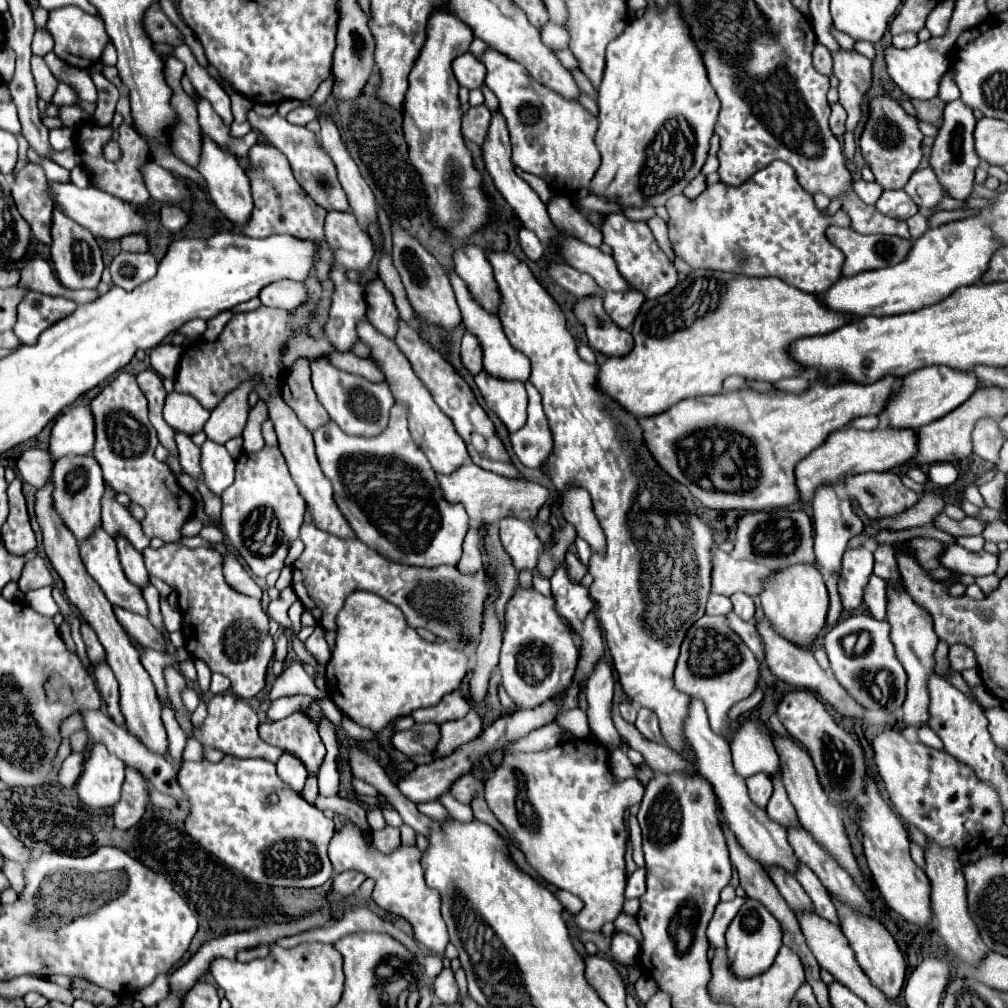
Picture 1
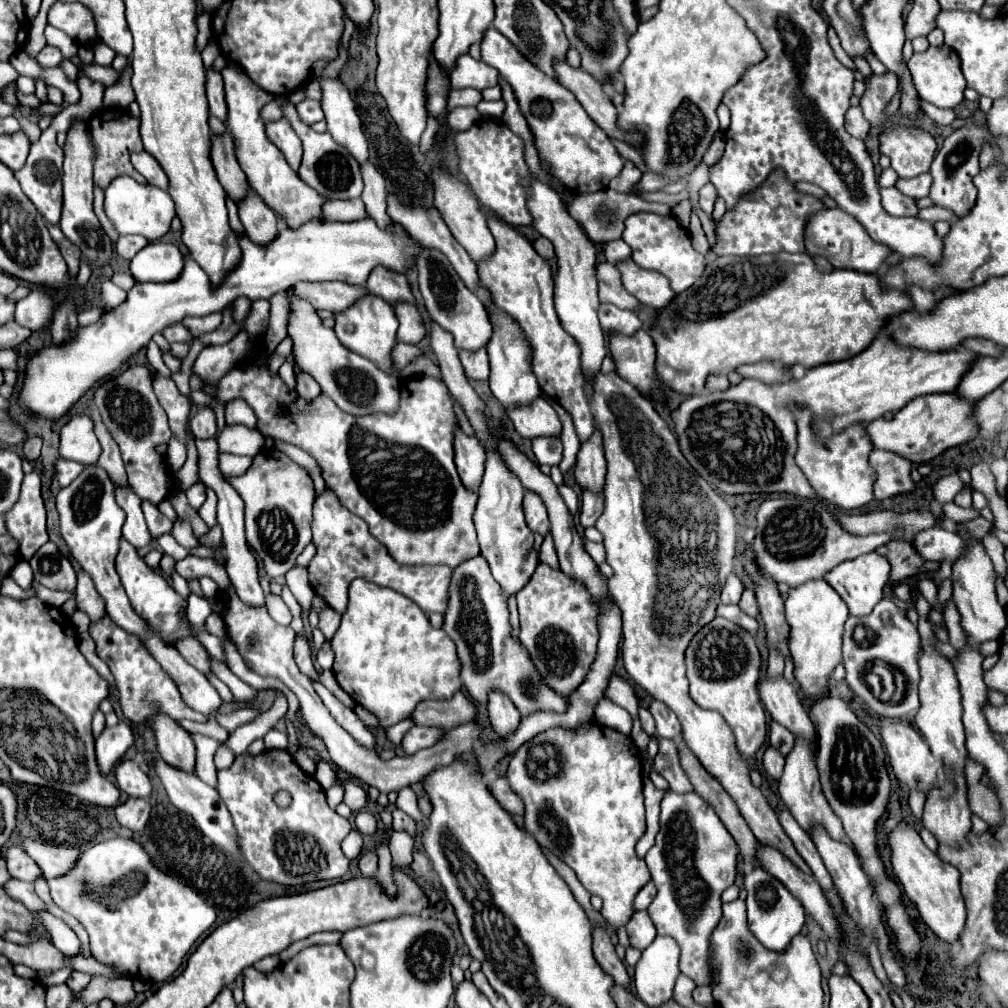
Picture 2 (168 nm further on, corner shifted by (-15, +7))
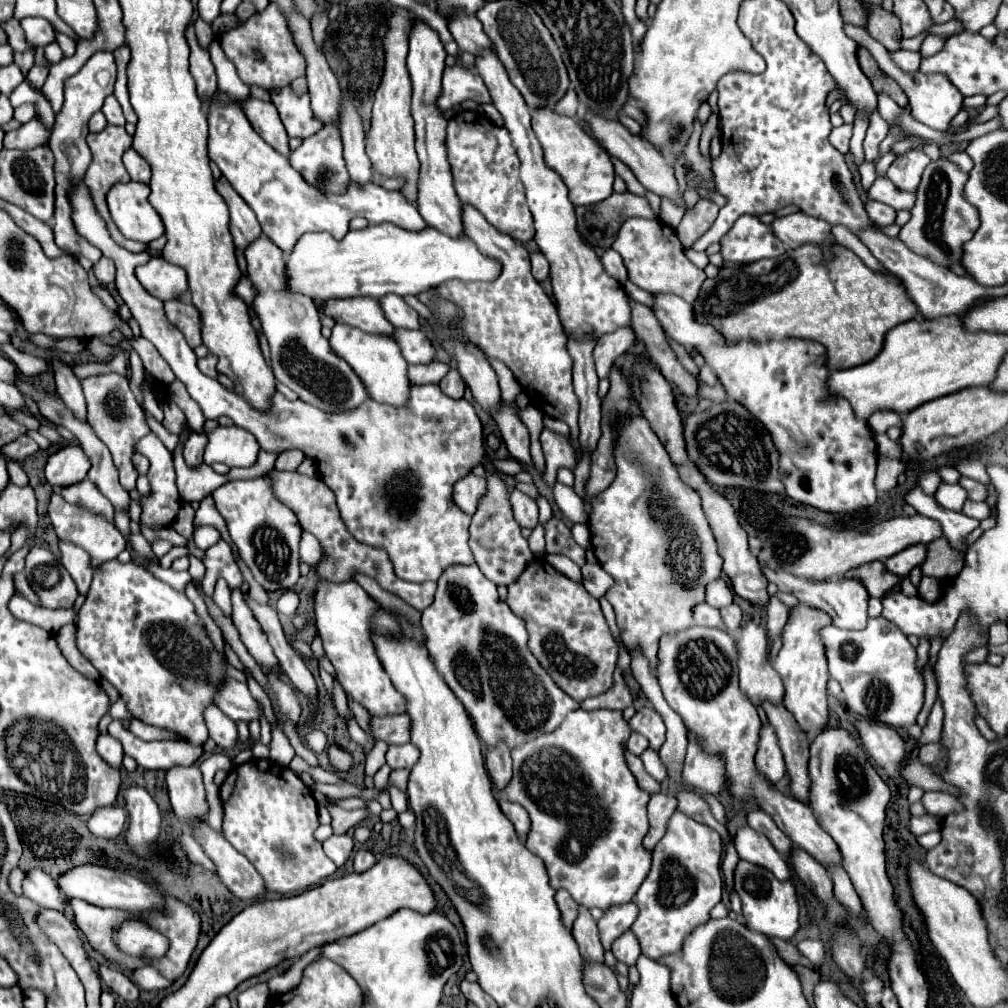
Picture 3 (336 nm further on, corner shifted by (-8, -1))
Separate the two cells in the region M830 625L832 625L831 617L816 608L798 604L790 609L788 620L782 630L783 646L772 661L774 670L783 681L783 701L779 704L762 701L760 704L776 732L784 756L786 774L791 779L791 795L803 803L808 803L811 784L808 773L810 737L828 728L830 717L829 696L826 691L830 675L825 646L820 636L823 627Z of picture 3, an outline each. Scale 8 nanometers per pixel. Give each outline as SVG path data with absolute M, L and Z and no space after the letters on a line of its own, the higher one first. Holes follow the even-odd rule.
M800 604L795 605L790 609L788 620L782 630L783 646L772 661L774 670L783 681L782 703L793 715L804 734L809 737L818 735L820 731L828 728L829 723L829 696L826 686L830 675L820 631L824 626L830 625L831 617L825 612Z
M762 701L760 707L765 710L768 721L776 732L784 756L786 774L791 779L791 795L803 803L808 803L811 784L808 773L810 737L804 734L783 703Z

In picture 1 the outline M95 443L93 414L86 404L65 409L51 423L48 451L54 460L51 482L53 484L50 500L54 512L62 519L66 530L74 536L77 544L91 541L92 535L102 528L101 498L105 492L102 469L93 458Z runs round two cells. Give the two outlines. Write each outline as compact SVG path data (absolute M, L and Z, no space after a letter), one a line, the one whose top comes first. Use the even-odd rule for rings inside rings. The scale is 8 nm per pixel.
M87 404L65 409L51 423L48 451L52 460L92 454L94 443L93 414Z
M93 454L84 456L65 456L54 460L51 482L53 484L50 500L54 512L62 519L66 530L74 536L77 544L91 541L92 535L102 528L101 498L105 492L102 469Z

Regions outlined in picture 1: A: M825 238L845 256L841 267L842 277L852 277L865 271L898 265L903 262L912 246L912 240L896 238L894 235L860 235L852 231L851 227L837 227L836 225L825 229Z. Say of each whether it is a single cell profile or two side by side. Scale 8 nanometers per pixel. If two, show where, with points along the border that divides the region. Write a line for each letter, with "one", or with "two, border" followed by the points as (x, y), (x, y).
A: one

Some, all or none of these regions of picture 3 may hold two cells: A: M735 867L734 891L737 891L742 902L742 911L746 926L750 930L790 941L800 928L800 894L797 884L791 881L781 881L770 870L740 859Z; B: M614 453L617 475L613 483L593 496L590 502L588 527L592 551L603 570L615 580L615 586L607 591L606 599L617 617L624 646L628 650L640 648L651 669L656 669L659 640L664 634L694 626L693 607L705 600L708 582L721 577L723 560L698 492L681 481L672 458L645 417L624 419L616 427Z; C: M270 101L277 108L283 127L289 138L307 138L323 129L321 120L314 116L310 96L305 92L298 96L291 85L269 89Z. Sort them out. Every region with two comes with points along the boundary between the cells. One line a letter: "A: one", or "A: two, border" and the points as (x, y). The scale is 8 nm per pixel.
A: one
B: one
C: one

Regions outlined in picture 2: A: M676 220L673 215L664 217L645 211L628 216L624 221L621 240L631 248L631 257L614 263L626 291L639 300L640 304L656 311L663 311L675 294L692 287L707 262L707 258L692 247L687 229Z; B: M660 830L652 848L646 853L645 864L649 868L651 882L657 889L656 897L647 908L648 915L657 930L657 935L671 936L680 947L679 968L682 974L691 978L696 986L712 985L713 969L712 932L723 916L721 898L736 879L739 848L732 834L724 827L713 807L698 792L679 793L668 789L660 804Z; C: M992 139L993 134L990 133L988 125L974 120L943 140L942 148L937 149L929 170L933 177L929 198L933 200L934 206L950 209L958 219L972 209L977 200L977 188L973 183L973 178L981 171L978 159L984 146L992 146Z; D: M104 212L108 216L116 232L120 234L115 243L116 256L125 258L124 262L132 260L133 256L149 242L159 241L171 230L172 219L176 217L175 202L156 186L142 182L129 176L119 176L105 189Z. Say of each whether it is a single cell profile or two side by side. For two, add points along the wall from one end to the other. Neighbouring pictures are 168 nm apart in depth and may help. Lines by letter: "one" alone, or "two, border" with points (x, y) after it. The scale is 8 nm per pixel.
A: two, border (630, 258), (645, 269), (659, 271), (666, 278), (670, 288), (675, 293)
B: one
C: one
D: two, border (120, 235), (138, 233), (149, 241)

